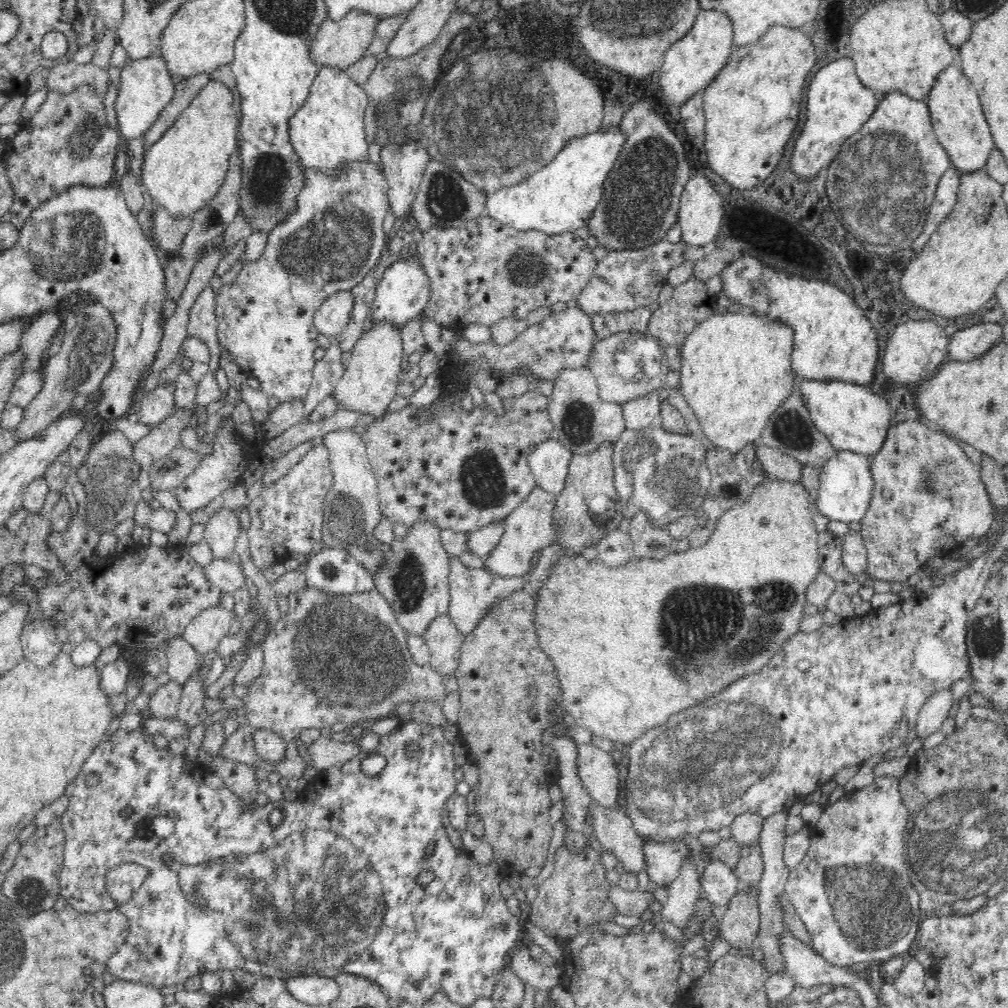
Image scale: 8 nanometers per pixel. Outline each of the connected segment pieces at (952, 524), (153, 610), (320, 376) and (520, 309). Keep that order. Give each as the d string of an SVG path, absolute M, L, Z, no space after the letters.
M917 420L892 424L882 448L870 459L873 498L859 531L867 547L869 577L904 583L930 558L963 550L970 539L976 540L990 530L996 510L981 479L979 465L966 457L956 439L940 429L930 429Z
M94 415L88 418L85 427L68 448L69 459L66 461L69 465L69 475L67 484L62 491L72 509L72 520L70 520L70 526L66 528L66 532L50 530L48 543L52 554L56 555L60 561L58 572L63 573L65 570L65 574L69 577L66 577L65 581L48 584L47 587L40 589L38 594L30 581L23 580L12 589L13 598L15 598L13 602L16 603L19 600L27 602L29 613L24 618L26 623L44 620L52 625L57 623L64 625L69 634L68 643L70 645L78 645L88 639L95 640L102 649L118 644L121 650L119 658L128 662L131 680L137 680L143 685L143 674L146 673L141 670L144 652L153 648L164 649L166 640L182 635L195 616L206 608L219 605L221 591L211 585L202 567L189 554L180 552L180 548L144 547L140 544L132 544L127 555L112 553L102 559L94 560L92 557L94 548L100 541L101 533L87 522L89 519L86 510L87 494L75 472L85 462L91 445L100 440L106 429L107 425Z
M331 338L331 346L325 350L324 357L317 361L313 368L313 381L308 394L302 401L305 411L304 420L310 417L318 404L335 390L344 370L339 342Z
M487 214L462 222L458 228L430 228L422 234L418 254L430 279L430 300L423 315L442 328L462 329L471 323L492 328L502 318L526 318L540 306L577 300L598 264L586 241L573 232L548 235L538 230L516 230Z

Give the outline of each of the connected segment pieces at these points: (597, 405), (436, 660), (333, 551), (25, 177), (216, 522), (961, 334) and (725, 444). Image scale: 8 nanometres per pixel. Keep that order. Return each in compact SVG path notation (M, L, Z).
M587 363L562 368L553 381L553 394L548 400L548 411L558 441L572 453L590 454L602 442L615 443L626 430L623 406L600 399L596 377L588 369Z
M446 616L434 620L423 636L431 651L428 664L443 676L454 675L458 668L461 644L465 635Z
M326 546L317 554L309 555L308 559L304 568L307 586L319 588L320 592L327 592L328 596L352 596L356 592L376 589L374 576L343 548Z
M76 90L66 96L47 92L47 99L41 107L34 112L30 119L20 123L18 134L11 140L6 141L8 158L6 169L12 189L14 200L11 203L13 216L11 223L14 228L20 230L30 213L38 208L38 205L53 196L59 195L67 188L74 185L90 185L91 187L107 186L112 174L114 174L114 160L116 148L122 143L118 129L106 124L106 115L101 98L92 98L92 90Z
M218 509L211 514L211 518L204 522L203 540L210 546L215 558L227 559L235 552L236 541L238 539L240 522L231 510Z
M978 324L956 332L948 342L950 360L968 362L982 358L989 350L1003 341L999 325Z
M715 311L699 321L681 348L680 390L705 437L716 447L736 454L748 444L759 443L768 418L791 396L795 372L791 365L794 330L768 315L752 311Z

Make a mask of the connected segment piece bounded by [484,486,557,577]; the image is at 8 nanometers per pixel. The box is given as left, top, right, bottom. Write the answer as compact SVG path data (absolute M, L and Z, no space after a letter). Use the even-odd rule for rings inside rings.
M536 486L504 520L504 532L498 545L484 559L484 568L501 577L526 576L536 552L553 544L557 538L557 526L552 513L557 495L546 492Z

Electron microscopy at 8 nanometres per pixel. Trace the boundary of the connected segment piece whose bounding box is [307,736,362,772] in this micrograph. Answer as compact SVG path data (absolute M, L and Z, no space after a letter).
M323 736L307 749L313 765L320 772L324 772L335 765L344 765L362 752L357 741L342 743Z

